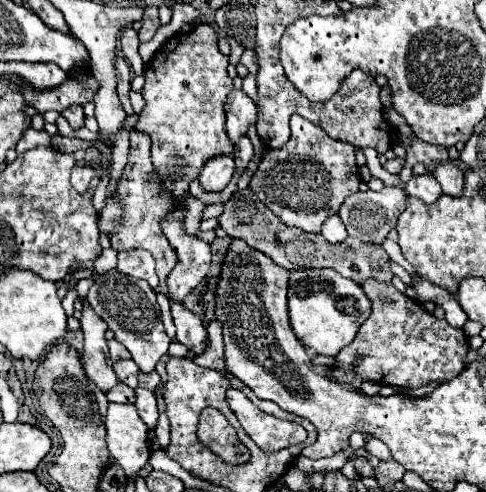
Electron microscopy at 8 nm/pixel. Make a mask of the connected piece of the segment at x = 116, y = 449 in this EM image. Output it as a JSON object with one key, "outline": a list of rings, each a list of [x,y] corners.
{"outline":[[[109,403],[105,429],[111,457],[121,465],[127,475],[137,473],[149,461],[147,427],[139,419],[137,409],[127,403]]]}

